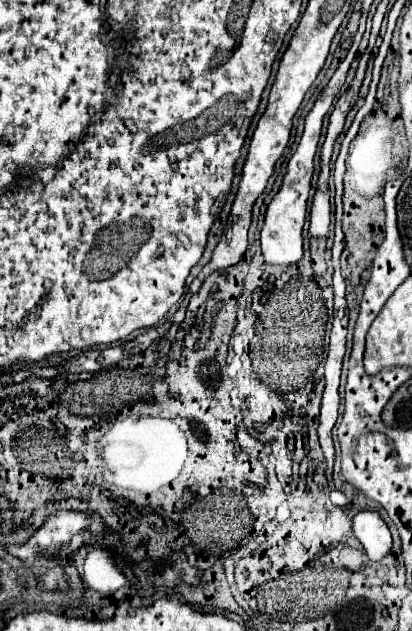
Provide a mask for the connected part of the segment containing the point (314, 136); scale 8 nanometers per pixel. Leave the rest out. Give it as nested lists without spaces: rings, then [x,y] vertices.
[[[345,58],[337,66],[337,70],[331,76],[329,84],[321,90],[321,94],[319,94],[313,110],[307,114],[301,142],[299,142],[295,154],[289,160],[289,166],[287,166],[287,174],[283,178],[283,184],[281,184],[279,192],[273,196],[271,204],[267,206],[265,222],[263,222],[263,228],[261,228],[261,250],[263,250],[263,258],[265,258],[267,264],[273,264],[273,266],[291,266],[291,264],[297,264],[303,258],[303,238],[301,238],[301,230],[303,230],[303,224],[305,224],[307,198],[309,198],[309,190],[311,190],[313,158],[315,158],[315,152],[317,152],[317,144],[319,144],[321,128],[323,128],[323,118],[329,112],[335,94],[345,84],[345,76],[347,76],[349,64],[351,64],[351,58]]]

